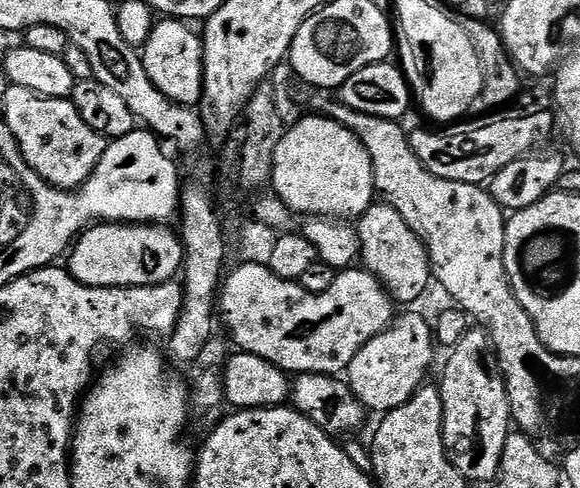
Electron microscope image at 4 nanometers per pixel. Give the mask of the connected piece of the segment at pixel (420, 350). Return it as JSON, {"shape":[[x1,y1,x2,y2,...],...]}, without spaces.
{"shape":[[400,313,385,332,373,336,373,340,353,356,345,371,345,381,368,411,386,412,401,408,401,404,411,399,428,381,427,373,431,370,435,350,437,343,432,323,419,314]]}

